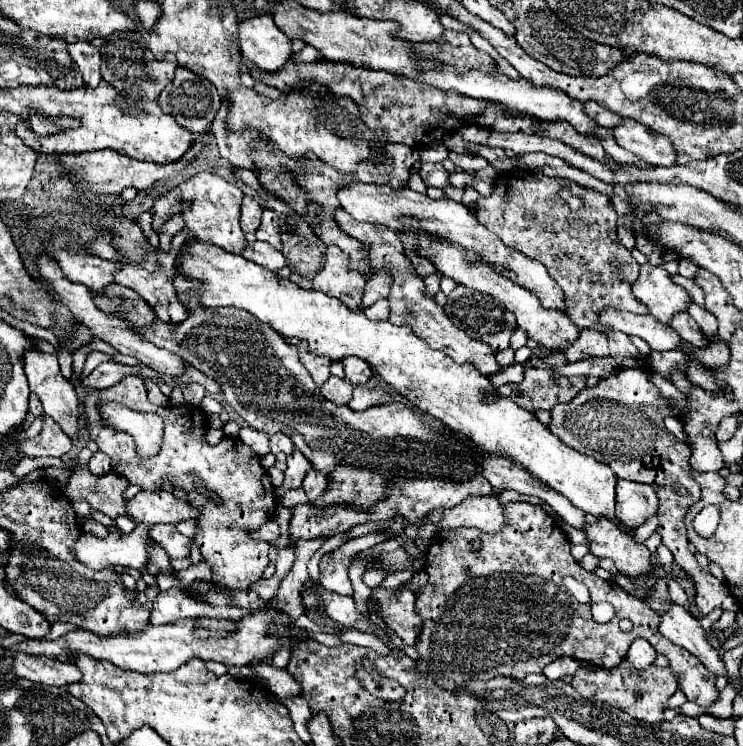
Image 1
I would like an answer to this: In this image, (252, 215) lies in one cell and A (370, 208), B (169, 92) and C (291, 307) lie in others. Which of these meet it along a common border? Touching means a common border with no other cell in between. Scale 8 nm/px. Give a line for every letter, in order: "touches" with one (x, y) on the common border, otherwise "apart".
A: apart
B: apart
C: apart

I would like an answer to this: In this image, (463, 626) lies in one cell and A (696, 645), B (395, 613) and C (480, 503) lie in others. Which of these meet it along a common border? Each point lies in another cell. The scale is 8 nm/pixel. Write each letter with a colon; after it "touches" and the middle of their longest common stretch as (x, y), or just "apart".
A: touches (683, 647)
B: touches (420, 620)
C: touches (477, 529)

